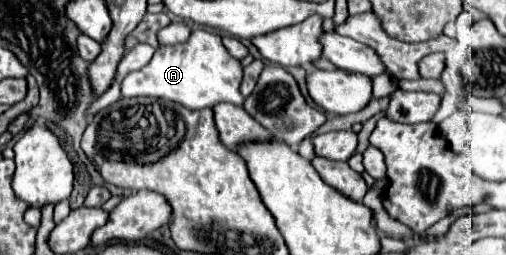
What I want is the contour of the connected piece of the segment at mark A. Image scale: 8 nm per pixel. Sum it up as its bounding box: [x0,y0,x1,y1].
[120,28,244,110]

